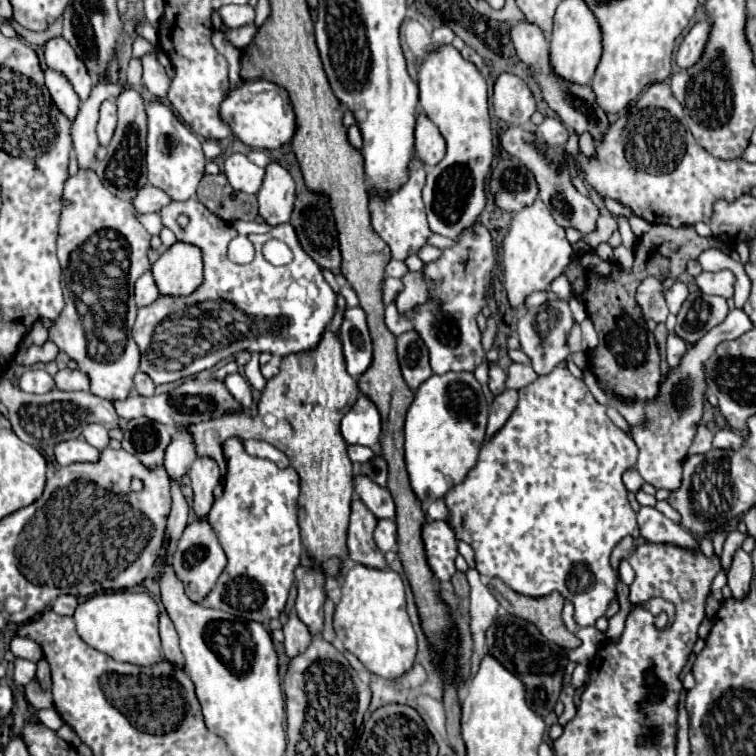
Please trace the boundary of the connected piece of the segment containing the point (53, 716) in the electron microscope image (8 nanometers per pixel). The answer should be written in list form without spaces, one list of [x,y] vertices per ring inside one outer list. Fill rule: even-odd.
[[[54,707],[38,711],[37,719],[52,730],[58,730],[64,724],[64,721]]]

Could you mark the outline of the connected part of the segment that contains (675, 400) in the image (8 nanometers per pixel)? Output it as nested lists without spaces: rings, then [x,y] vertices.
[[[732,309],[720,325],[710,329],[700,341],[696,341],[694,345],[686,349],[680,363],[676,367],[670,367],[668,375],[660,383],[658,395],[652,401],[644,403],[646,421],[640,425],[632,425],[630,435],[640,449],[636,469],[646,483],[654,485],[656,489],[668,489],[668,491],[674,491],[676,487],[680,487],[682,463],[688,455],[688,449],[692,445],[692,439],[696,435],[696,429],[704,415],[704,405],[706,405],[708,385],[704,381],[704,363],[712,357],[712,353],[722,341],[738,339],[750,329],[752,329],[752,321],[748,319],[748,315],[742,309]]]

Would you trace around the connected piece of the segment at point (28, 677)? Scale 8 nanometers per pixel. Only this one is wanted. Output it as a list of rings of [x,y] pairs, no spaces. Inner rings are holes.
[[[26,659],[14,661],[14,681],[18,687],[26,687],[36,677],[36,663]]]

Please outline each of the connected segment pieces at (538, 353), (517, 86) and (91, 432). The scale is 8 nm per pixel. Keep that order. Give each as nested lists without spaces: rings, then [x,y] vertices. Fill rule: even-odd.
[[[550,299],[542,303],[540,307],[528,309],[518,319],[518,337],[520,337],[520,349],[530,357],[530,363],[538,375],[550,373],[554,367],[558,367],[562,361],[570,357],[570,349],[566,345],[568,333],[574,325],[570,307],[566,301]]]
[[[502,73],[494,83],[494,115],[510,125],[526,125],[536,111],[536,101],[528,85],[510,73]]]
[[[88,425],[86,429],[84,429],[84,439],[92,445],[92,447],[96,447],[96,449],[106,449],[108,447],[108,429],[106,427],[100,427],[100,425]]]

